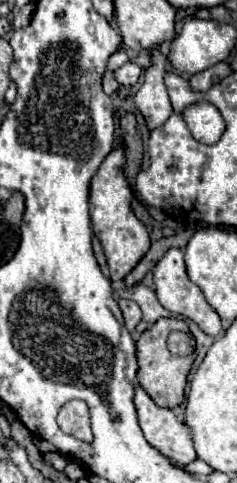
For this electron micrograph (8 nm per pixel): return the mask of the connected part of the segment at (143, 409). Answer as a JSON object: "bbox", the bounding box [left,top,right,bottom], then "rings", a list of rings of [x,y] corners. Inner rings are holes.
{"bbox":[134,386,196,464],"rings":[[[136,386],[134,404],[138,412],[138,424],[152,448],[156,448],[162,456],[168,456],[178,464],[196,460],[190,430],[180,420],[180,416],[176,416],[168,408],[156,406],[140,386]]]}

